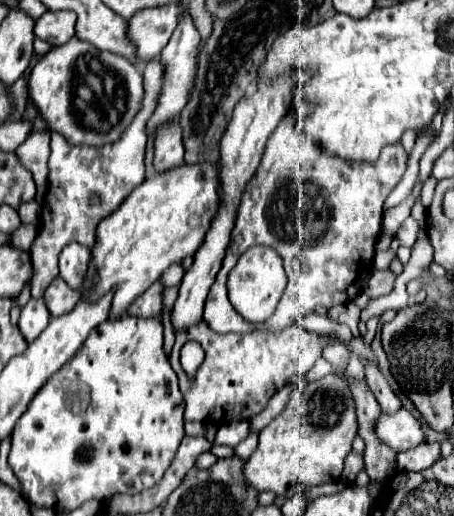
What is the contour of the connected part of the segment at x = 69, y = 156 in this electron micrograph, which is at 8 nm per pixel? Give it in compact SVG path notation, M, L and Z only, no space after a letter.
M152 59L144 67L144 105L134 117L134 123L122 133L116 143L102 147L76 147L70 145L60 133L52 133L52 155L48 161L48 191L42 209L42 227L32 243L32 297L42 299L46 287L58 277L58 255L68 243L82 243L84 247L94 247L98 223L110 215L130 193L144 181L144 149L146 149L146 121L150 119L156 97L162 89L162 65L160 59Z

